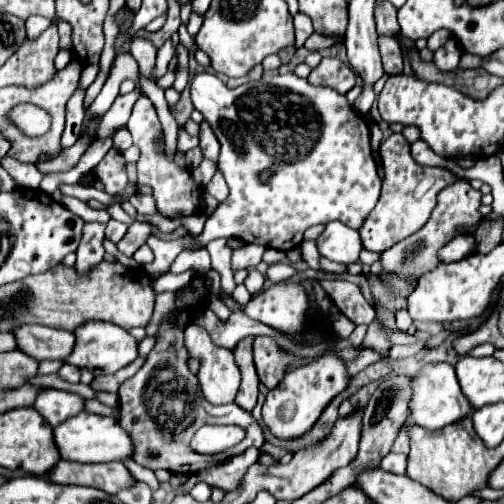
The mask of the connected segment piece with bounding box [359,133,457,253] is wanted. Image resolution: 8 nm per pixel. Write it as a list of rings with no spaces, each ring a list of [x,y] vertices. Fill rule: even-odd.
[[[393,133],[387,141],[383,141],[379,155],[385,173],[383,189],[381,189],[379,203],[369,213],[369,219],[365,219],[359,233],[365,249],[383,253],[395,243],[399,243],[401,239],[419,231],[429,221],[429,215],[435,207],[437,193],[449,183],[453,183],[457,177],[451,171],[445,171],[441,167],[435,169],[435,167],[423,167],[415,163],[409,151],[409,143],[405,143],[405,137],[401,133]]]

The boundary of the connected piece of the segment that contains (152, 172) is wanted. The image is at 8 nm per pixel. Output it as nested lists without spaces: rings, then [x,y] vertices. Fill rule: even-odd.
[[[141,97],[135,103],[131,119],[127,123],[127,129],[131,131],[131,135],[135,135],[135,145],[141,149],[141,157],[137,161],[137,185],[149,187],[153,191],[153,199],[157,199],[159,215],[163,215],[163,217],[175,217],[175,215],[191,217],[191,215],[201,213],[201,209],[203,209],[203,189],[193,181],[189,169],[179,167],[175,163],[175,159],[167,155],[165,143],[161,141],[163,129],[161,129],[159,117],[155,113],[153,103],[147,97]]]

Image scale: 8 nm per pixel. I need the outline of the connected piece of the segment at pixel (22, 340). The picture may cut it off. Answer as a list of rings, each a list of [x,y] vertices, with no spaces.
[[[19,325],[13,331],[17,349],[43,361],[43,359],[67,359],[73,349],[73,333],[53,329],[45,325]]]

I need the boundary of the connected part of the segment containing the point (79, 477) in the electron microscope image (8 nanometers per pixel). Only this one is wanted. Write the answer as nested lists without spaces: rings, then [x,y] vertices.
[[[61,459],[49,471],[49,479],[61,485],[89,485],[109,493],[117,493],[119,489],[125,489],[127,485],[135,483],[135,479],[129,475],[121,461],[83,465]]]

